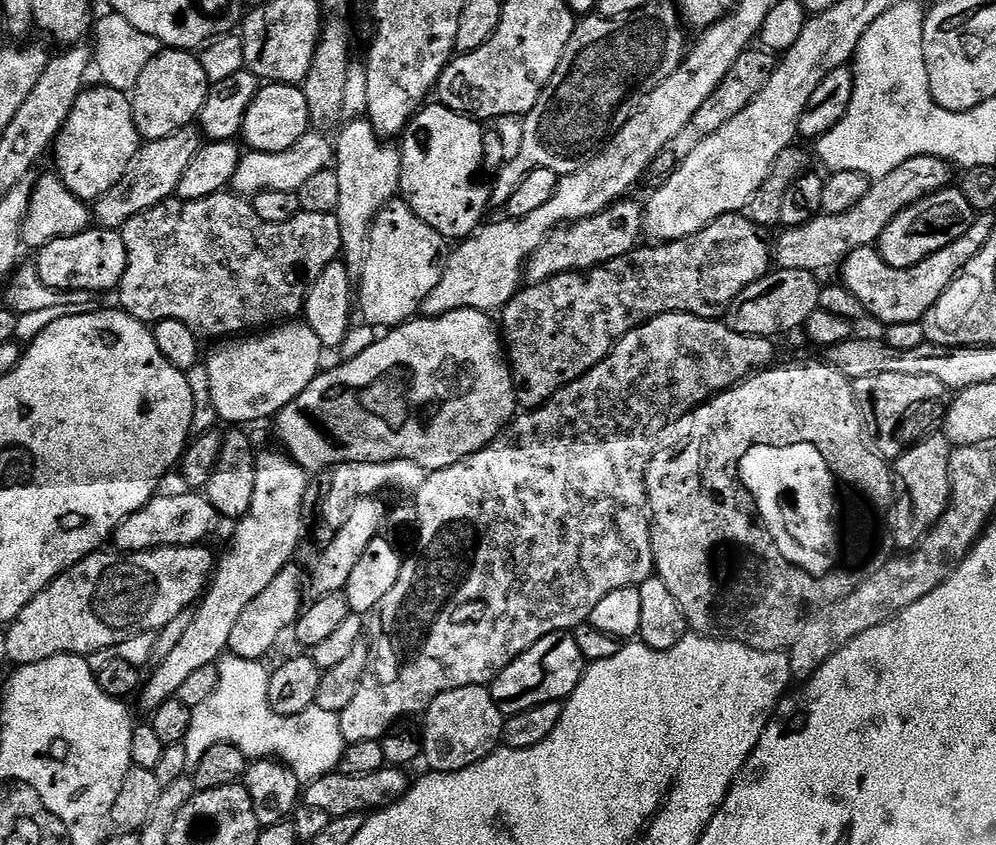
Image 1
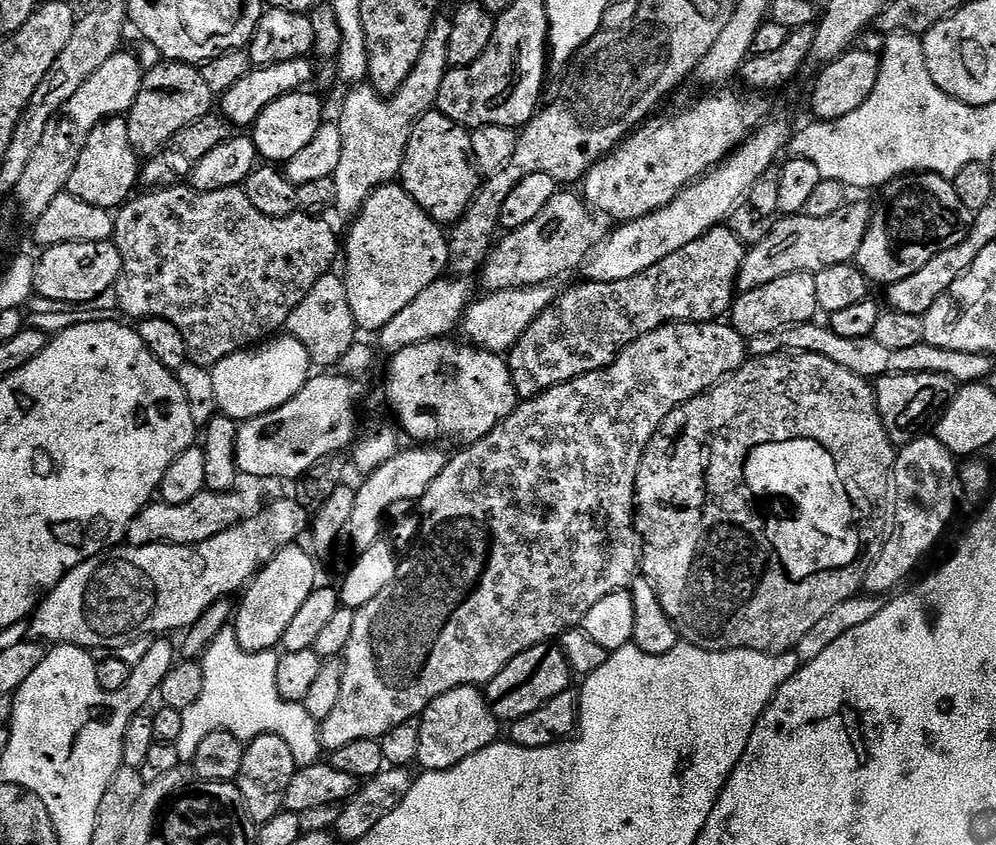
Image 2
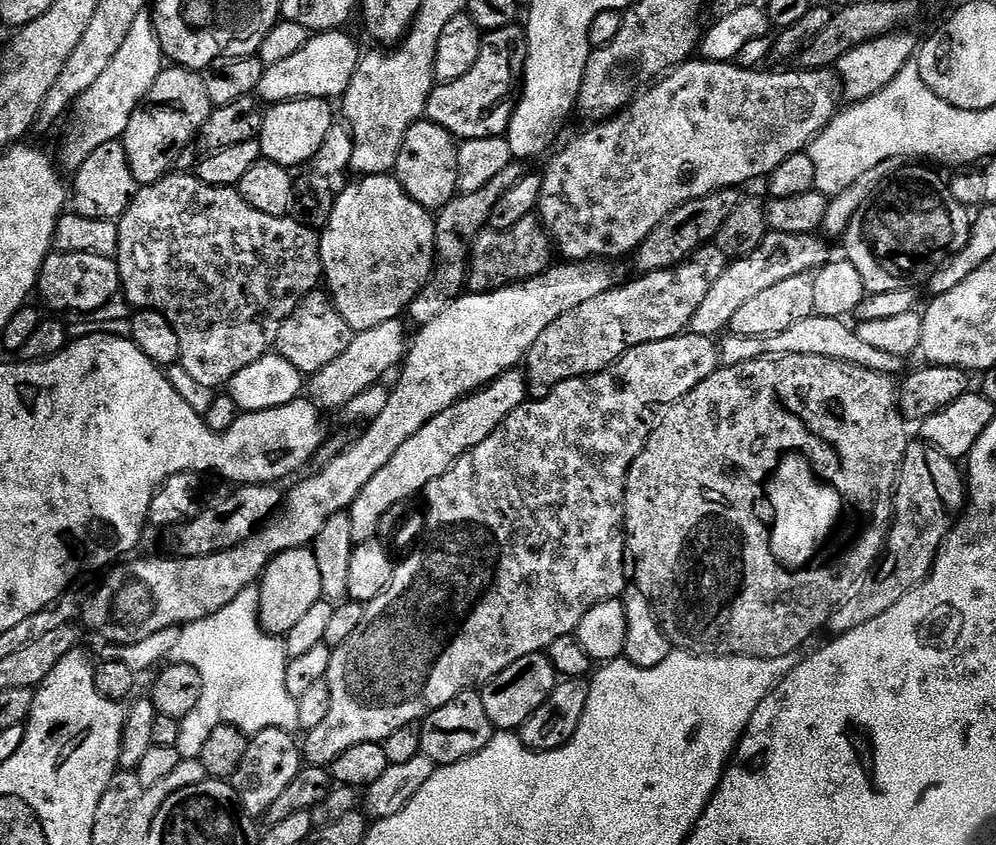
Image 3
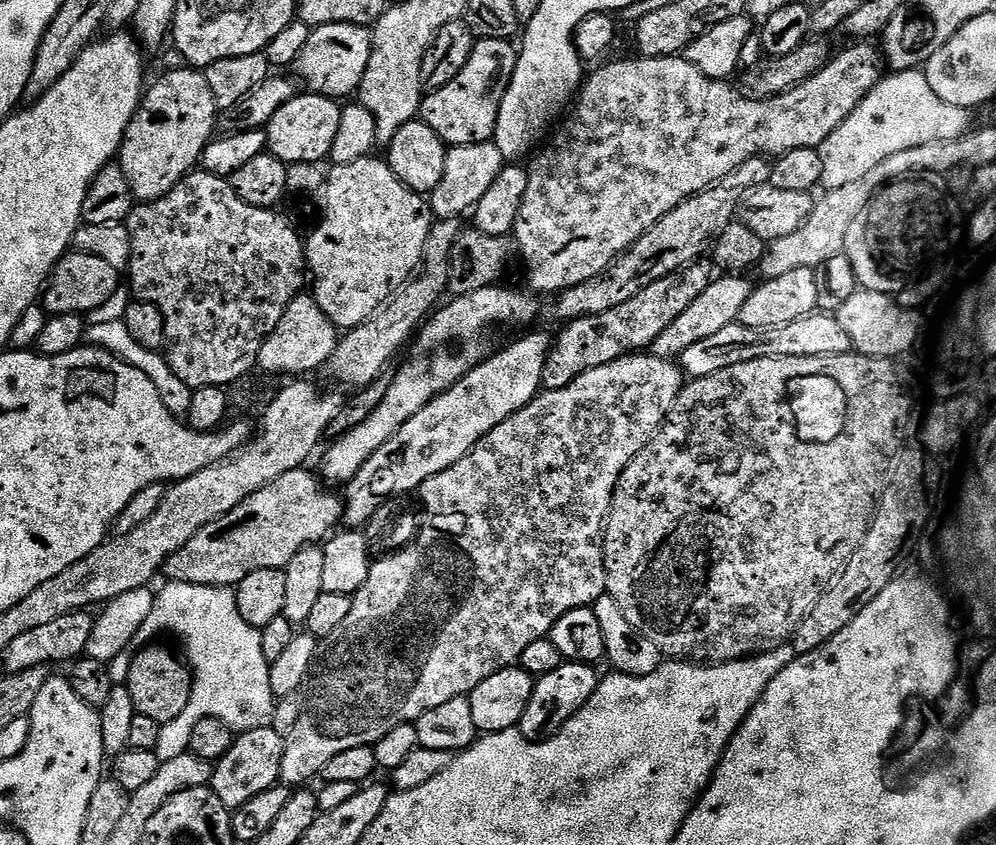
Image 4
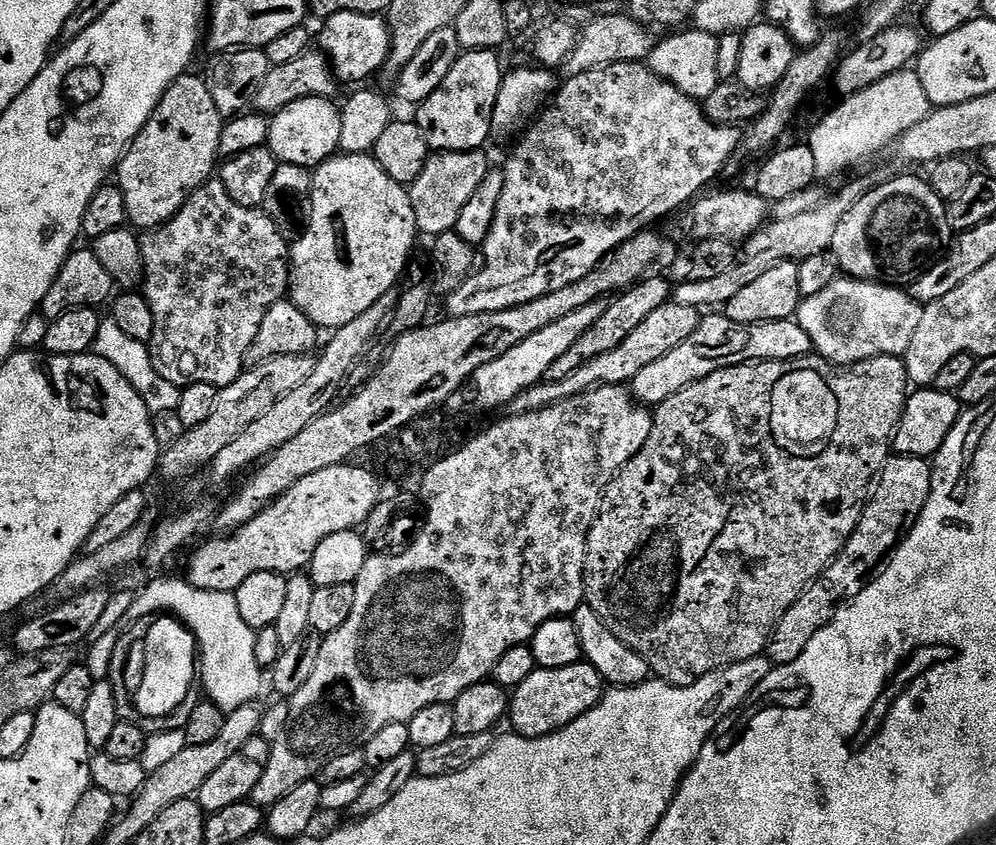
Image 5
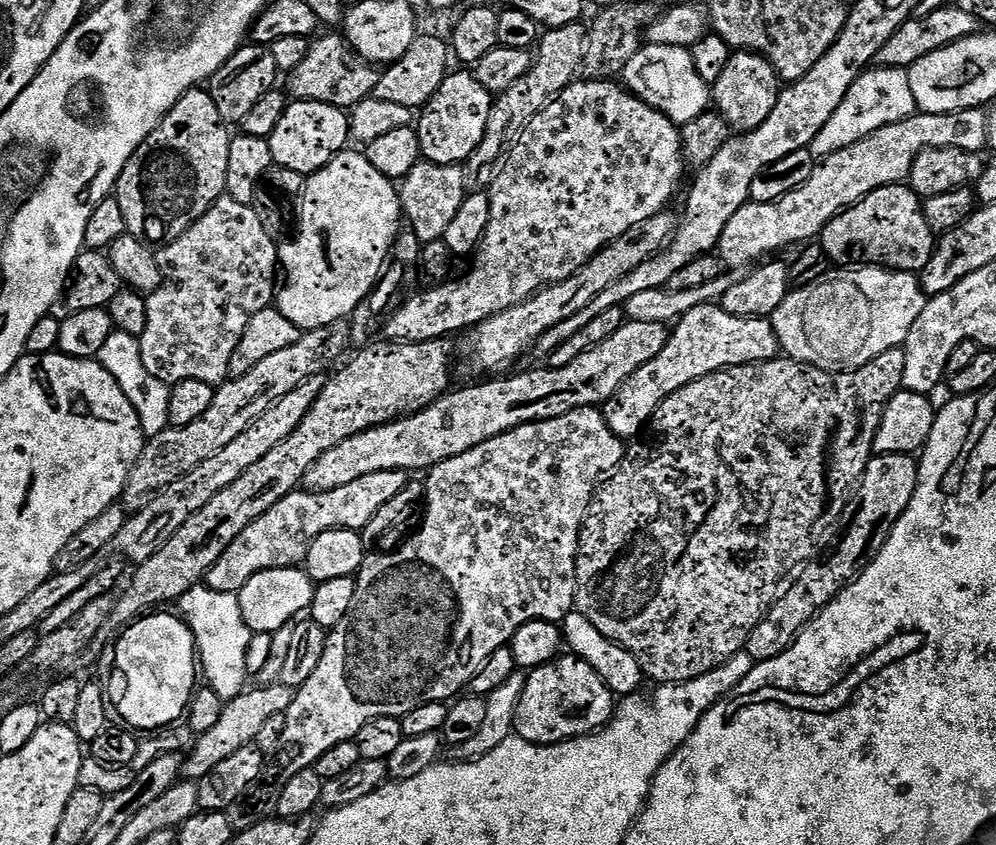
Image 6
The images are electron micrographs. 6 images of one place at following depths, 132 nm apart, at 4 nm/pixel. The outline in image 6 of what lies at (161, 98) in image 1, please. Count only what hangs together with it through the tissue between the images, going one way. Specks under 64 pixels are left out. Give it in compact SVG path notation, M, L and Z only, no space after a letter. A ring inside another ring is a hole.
M198 87L183 96L145 138L142 146L134 150L116 179L114 199L122 206L122 214L126 217L127 235L149 246L163 246L180 237L193 220L202 218L202 214L226 193L226 165L230 159L231 141L229 125L222 114L218 114L218 106L214 106L214 98L207 90Z

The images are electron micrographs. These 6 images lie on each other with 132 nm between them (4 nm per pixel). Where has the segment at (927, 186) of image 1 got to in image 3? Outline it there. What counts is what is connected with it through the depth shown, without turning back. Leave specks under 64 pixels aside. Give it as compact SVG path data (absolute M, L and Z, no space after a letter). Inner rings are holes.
M769 231L762 238L758 250L754 250L749 256L741 256L733 259L718 274L718 278L706 290L706 296L692 315L690 332L694 336L715 337L728 328L728 320L738 310L738 306L749 298L754 298L758 290L766 290L766 286L774 286L774 282L782 282L782 278L792 278L805 274L815 273L830 260L828 244L819 240L816 234L802 232L800 234L788 234L786 232Z

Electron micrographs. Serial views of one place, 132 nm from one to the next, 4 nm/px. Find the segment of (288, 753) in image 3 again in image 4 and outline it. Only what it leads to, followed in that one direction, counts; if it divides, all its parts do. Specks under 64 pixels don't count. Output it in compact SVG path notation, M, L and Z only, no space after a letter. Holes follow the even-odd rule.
M271 726L239 733L233 739L230 750L226 750L221 760L215 761L210 785L214 794L222 798L229 810L235 810L250 802L250 798L262 794L262 790L277 787L281 783L280 771L285 747L285 737L276 733Z

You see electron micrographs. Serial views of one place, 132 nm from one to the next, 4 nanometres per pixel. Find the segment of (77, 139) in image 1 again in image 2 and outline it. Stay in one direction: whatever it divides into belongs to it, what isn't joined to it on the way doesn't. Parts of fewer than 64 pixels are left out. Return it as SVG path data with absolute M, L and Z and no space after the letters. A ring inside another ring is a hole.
M111 116L92 131L90 138L86 138L86 146L80 151L66 191L74 198L82 198L82 202L90 202L90 206L116 210L127 204L137 191L135 188L138 188L141 167L136 151L130 146L127 119L124 116Z

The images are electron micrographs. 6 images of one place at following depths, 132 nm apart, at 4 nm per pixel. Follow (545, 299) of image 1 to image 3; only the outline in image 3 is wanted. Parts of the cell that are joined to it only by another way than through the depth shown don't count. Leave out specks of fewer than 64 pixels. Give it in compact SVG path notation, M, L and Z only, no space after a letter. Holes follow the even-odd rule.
M715 246L693 252L675 267L637 275L629 284L609 287L607 292L566 310L530 346L526 357L526 376L536 384L555 386L563 380L593 376L609 368L631 348L681 335L691 323L694 310L706 296L706 290L722 274L726 257Z

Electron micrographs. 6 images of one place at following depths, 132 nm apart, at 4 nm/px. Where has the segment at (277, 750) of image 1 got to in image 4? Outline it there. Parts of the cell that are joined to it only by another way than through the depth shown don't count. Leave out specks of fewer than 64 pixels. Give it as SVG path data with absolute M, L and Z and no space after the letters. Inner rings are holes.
M168 582L165 585L161 592L155 593L155 604L146 622L138 627L127 648L108 664L113 687L123 687L128 683L135 656L145 645L155 641L155 636L173 632L184 639L184 648L188 651L186 660L192 669L192 693L180 718L161 724L156 757L169 760L178 758L180 752L187 752L188 730L207 716L226 722L236 734L269 727L278 701L270 686L270 661L262 654L261 629L250 626L238 610L237 593L232 588L215 588L209 584ZM180 604L200 604L200 612L191 612Z

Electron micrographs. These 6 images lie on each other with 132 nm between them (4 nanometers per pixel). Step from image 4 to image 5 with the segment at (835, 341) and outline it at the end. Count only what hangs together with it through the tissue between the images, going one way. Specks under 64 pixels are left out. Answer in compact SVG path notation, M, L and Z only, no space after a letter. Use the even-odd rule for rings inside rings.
M708 314L701 319L694 334L690 334L690 338L686 338L686 342L674 346L674 350L670 350L670 354L662 354L662 358L658 358L658 362L650 362L650 366L638 370L638 374L630 381L630 391L641 405L659 406L663 400L670 398L678 390L723 368L733 368L739 364L750 364L758 360L797 360L809 355L812 351L812 343L806 330L802 330L802 326L796 323L795 319L739 324L730 322L730 318L726 318L723 314Z

